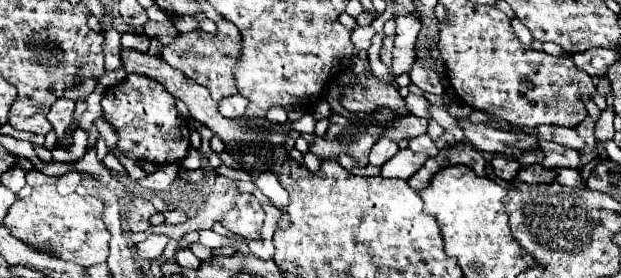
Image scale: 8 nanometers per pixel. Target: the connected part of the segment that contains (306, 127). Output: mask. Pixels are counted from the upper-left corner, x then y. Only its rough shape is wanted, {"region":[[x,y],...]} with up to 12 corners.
{"region":[[305,113],[293,123],[303,135],[315,135],[315,123],[311,113]]}

